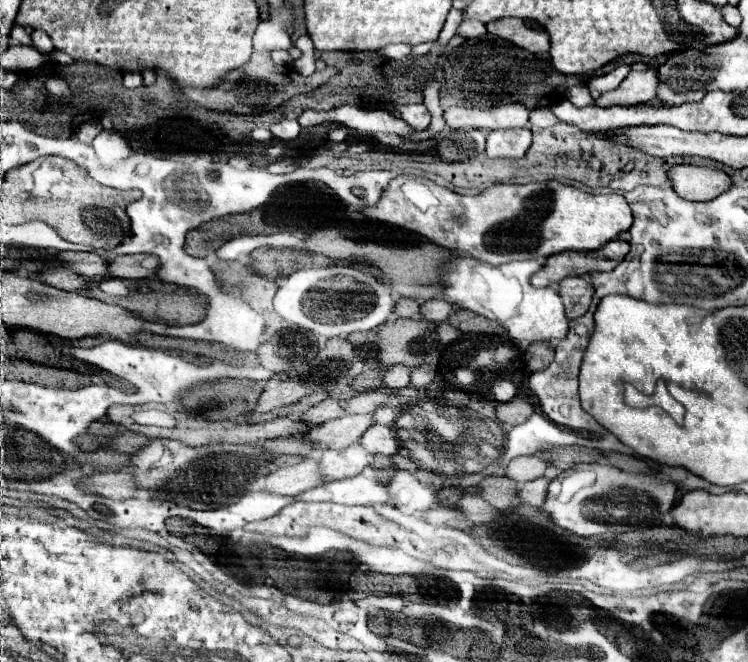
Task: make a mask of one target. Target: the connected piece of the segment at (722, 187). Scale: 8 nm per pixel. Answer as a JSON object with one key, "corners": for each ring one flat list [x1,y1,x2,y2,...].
{"corners":[[672,165,668,179,674,191,688,201,712,201,732,185,724,171,698,165]]}

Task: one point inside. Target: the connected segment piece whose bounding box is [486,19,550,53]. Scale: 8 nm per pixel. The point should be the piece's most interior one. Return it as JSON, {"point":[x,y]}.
{"point":[514,30]}

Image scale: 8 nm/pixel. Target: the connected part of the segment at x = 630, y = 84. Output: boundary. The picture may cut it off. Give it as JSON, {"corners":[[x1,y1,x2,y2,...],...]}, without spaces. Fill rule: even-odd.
{"corners":[[630,71,628,77,620,83,618,89,602,93,596,105,612,107,612,105,640,105,640,103,656,103,658,97,658,71]]}

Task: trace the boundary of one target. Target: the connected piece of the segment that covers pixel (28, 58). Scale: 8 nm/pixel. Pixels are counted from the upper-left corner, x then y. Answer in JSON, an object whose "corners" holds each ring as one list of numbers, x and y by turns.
{"corners":[[14,45,8,47,8,51,4,51,2,67,6,71,32,71,50,59,54,59,54,55,40,53,32,45]]}

